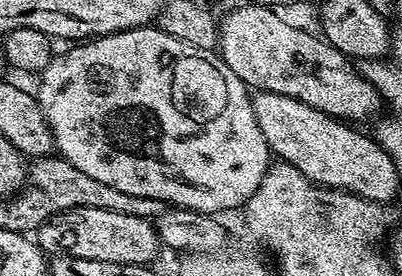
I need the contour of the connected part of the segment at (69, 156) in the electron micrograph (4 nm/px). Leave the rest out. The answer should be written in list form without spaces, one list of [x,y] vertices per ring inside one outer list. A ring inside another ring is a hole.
[[[155,25],[135,26],[132,30],[123,30],[117,34],[103,34],[101,38],[93,38],[73,46],[76,47],[65,54],[57,53],[47,68],[38,74],[38,101],[59,157],[74,164],[78,172],[86,172],[86,176],[91,176],[101,184],[118,188],[118,192],[126,192],[130,196],[146,196],[176,208],[200,211],[206,215],[219,215],[219,210],[239,211],[252,199],[270,167],[268,141],[266,136],[262,136],[262,128],[258,128],[258,120],[254,120],[253,95],[244,82],[227,67],[219,53],[194,48]]]

